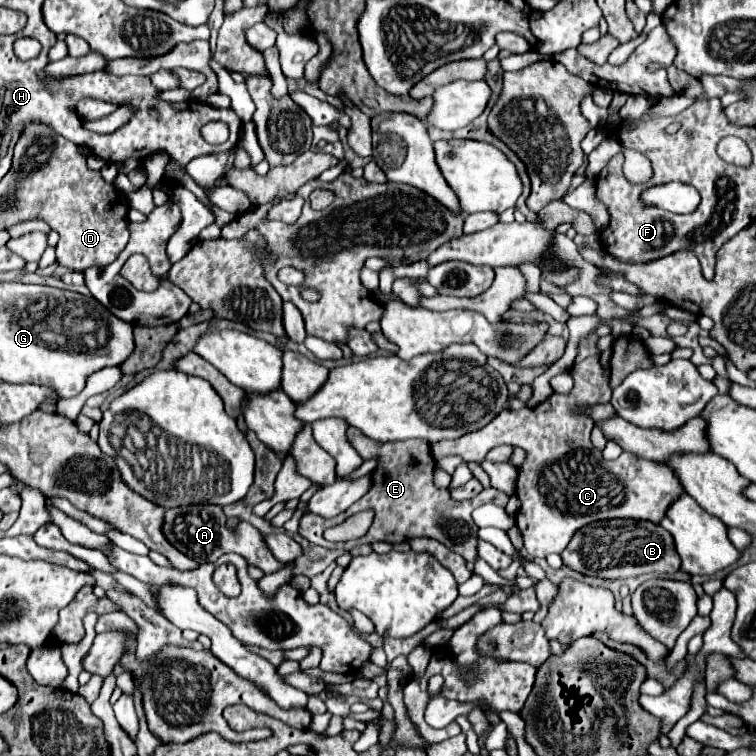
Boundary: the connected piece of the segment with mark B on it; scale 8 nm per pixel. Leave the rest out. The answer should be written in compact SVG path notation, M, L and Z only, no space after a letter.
M600 520L580 528L566 550L562 560L572 570L606 580L632 578L650 572L674 574L680 570L680 558L674 550L672 536L660 526L646 520Z

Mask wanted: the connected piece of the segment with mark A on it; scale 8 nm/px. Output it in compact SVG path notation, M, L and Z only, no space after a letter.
M192 504L192 506L170 508L170 510L166 510L162 530L164 530L166 538L180 552L186 552L186 556L196 560L198 564L214 562L226 552L236 552L236 554L244 556L248 560L248 564L260 568L264 574L272 574L272 572L278 572L280 568L288 566L288 564L282 564L280 560L274 560L274 554L270 552L270 548L266 548L264 536L250 522L240 522L238 528L230 532L226 528L226 516L224 516L222 508L218 508L214 504Z

